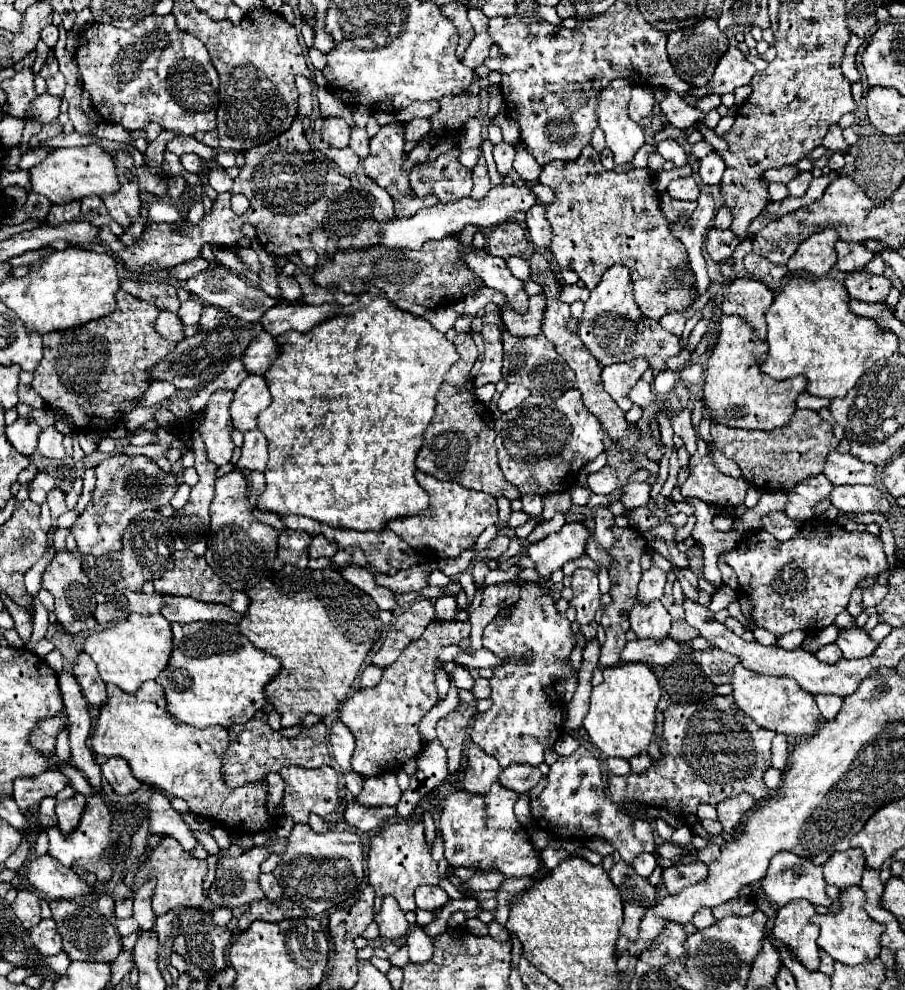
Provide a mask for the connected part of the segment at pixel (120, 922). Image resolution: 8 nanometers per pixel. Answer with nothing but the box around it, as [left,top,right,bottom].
[115,917,139,937]

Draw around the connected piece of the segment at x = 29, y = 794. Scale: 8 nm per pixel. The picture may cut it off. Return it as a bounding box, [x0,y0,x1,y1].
[13,769,69,813]

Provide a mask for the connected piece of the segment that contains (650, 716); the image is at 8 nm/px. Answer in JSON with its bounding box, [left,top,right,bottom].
[583,663,659,759]

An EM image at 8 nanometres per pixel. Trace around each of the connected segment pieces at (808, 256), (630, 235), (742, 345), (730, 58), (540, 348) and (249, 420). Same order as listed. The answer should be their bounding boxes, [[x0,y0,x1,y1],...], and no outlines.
[[787,229,837,277],[541,145,691,319],[703,315,807,431],[689,47,755,97],[503,329,573,395],[229,375,271,433]]

